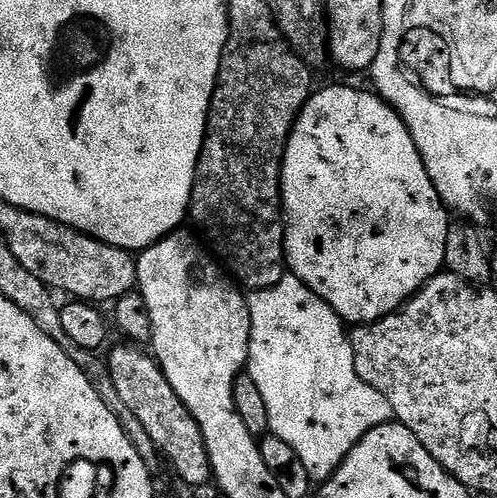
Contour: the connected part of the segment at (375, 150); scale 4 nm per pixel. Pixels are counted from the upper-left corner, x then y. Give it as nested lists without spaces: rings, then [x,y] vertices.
[[[330,85],[327,89],[320,89],[321,88],[311,92],[310,98],[306,100],[306,106],[300,111],[300,115],[296,119],[293,129],[290,131],[290,138],[286,144],[286,154],[282,160],[282,213],[284,214],[284,224],[286,226],[286,263],[289,272],[293,274],[293,276],[301,279],[309,289],[316,291],[316,295],[320,295],[320,299],[324,299],[324,303],[328,303],[328,307],[332,307],[332,311],[336,311],[336,315],[341,317],[347,326],[357,327],[359,325],[371,325],[373,321],[379,321],[380,318],[386,317],[390,313],[395,313],[395,311],[397,311],[405,301],[409,301],[427,281],[430,281],[436,274],[443,272],[445,263],[445,241],[448,239],[452,217],[447,210],[446,204],[440,199],[440,195],[436,191],[436,187],[424,167],[424,159],[420,155],[420,151],[408,131],[405,120],[395,109],[386,104],[386,102],[378,96],[377,92],[374,91],[365,93],[364,90],[353,89],[350,85]]]

